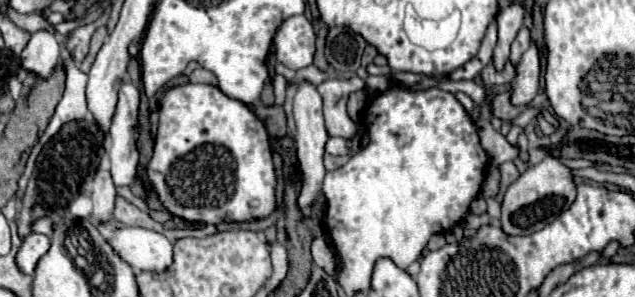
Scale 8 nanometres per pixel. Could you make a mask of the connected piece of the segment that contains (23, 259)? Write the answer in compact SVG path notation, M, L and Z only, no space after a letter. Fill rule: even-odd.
M29 234L23 238L21 250L17 254L17 264L23 274L33 276L33 270L37 268L37 262L41 256L49 252L49 236L45 234Z

